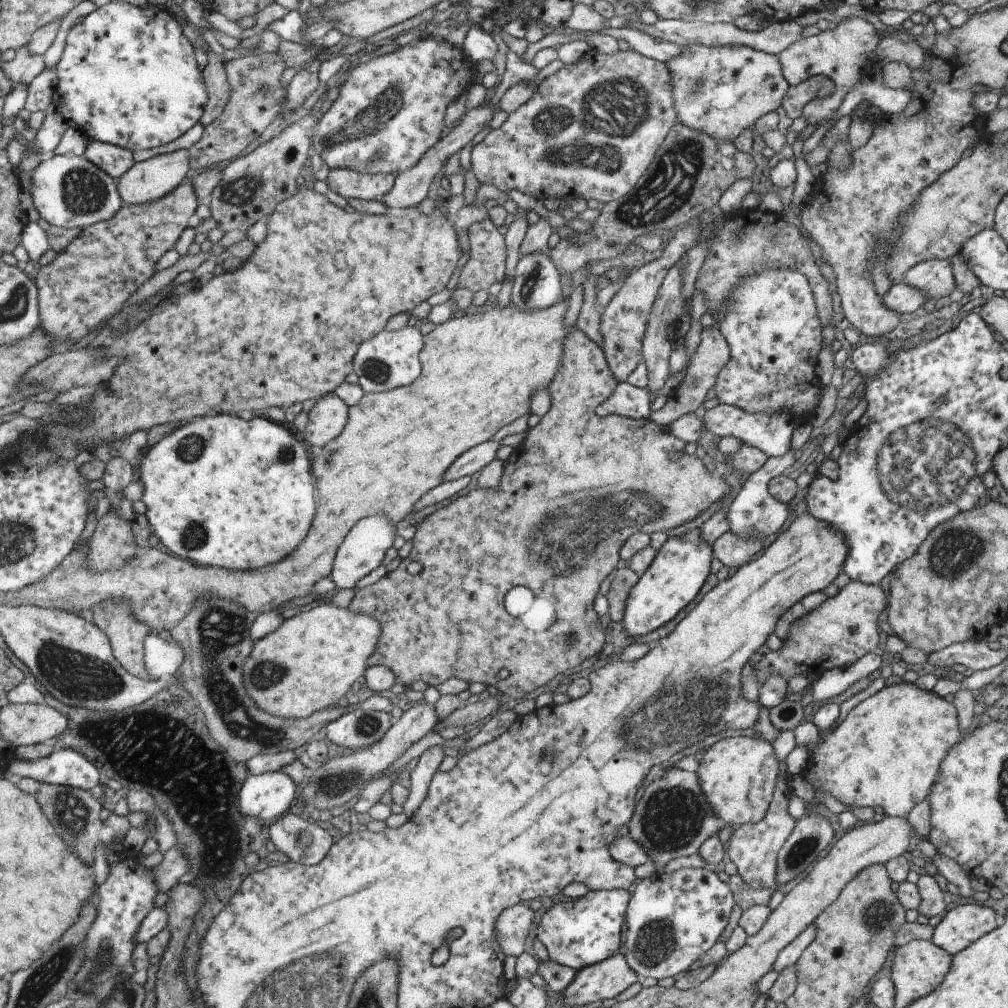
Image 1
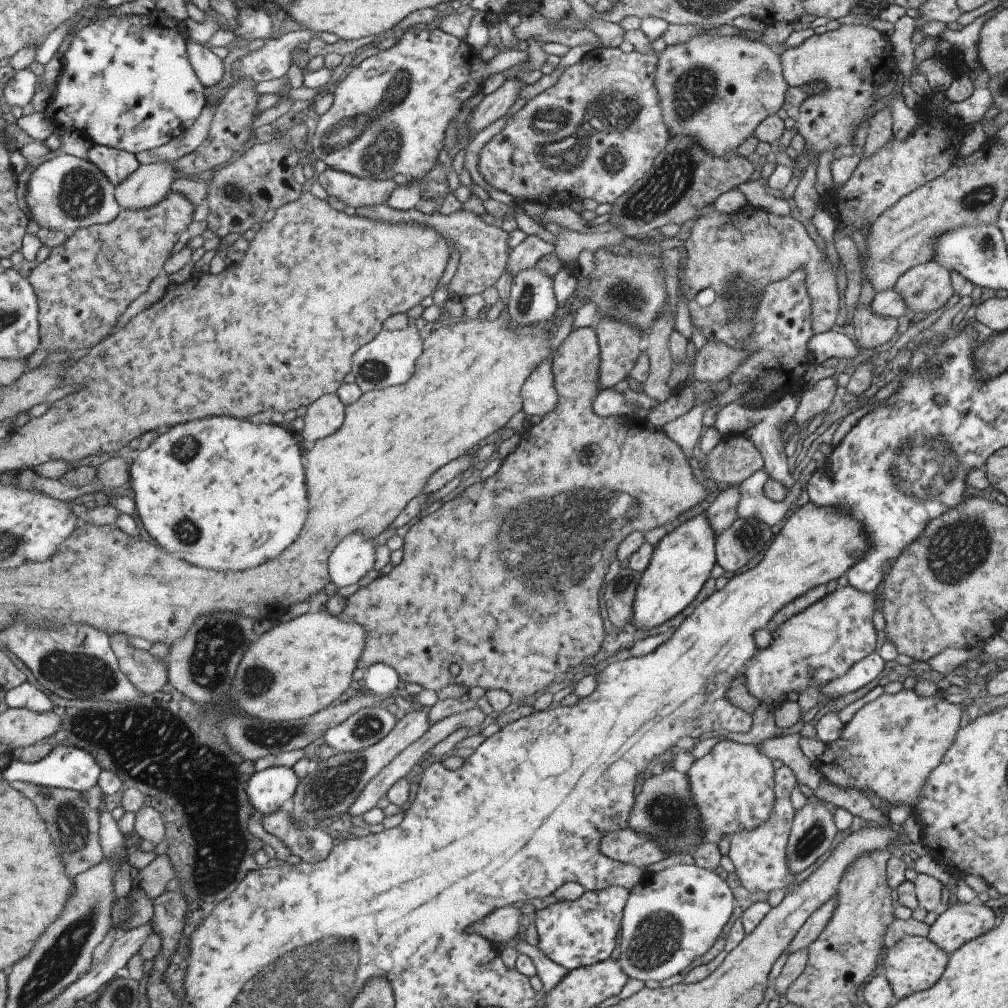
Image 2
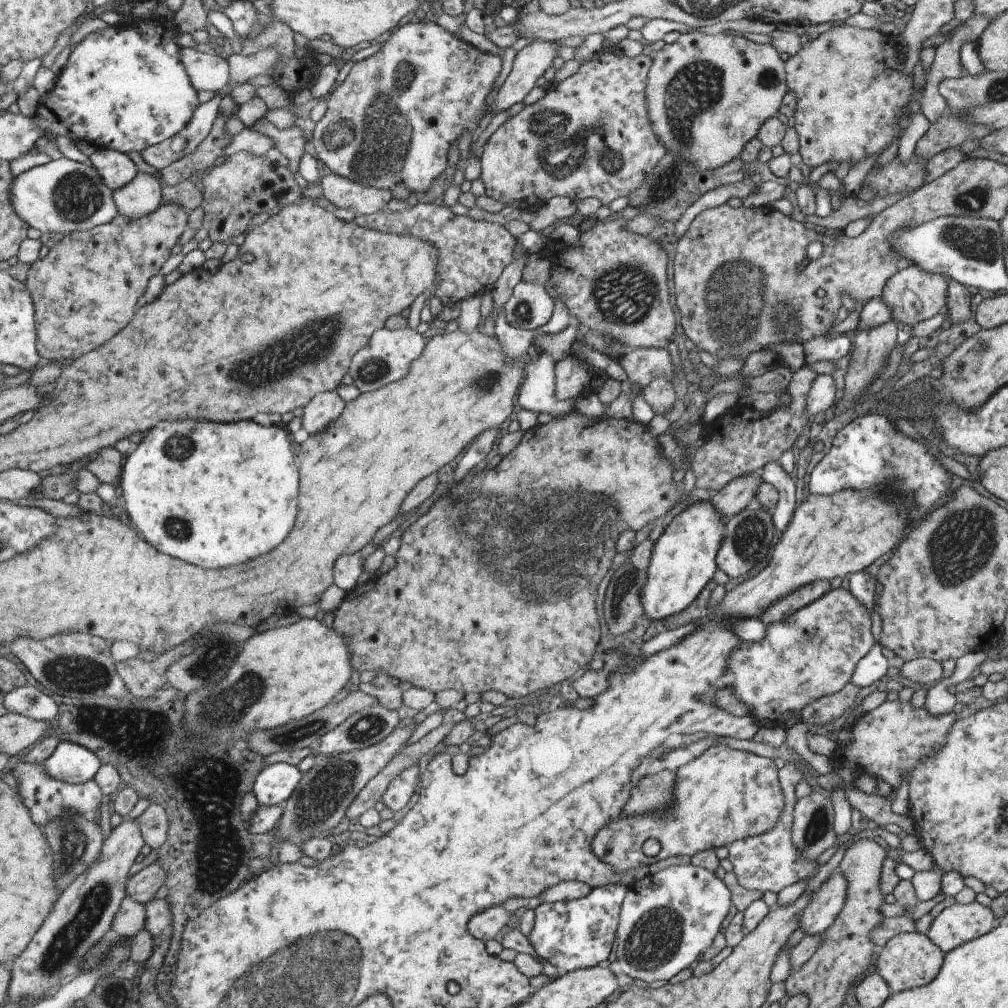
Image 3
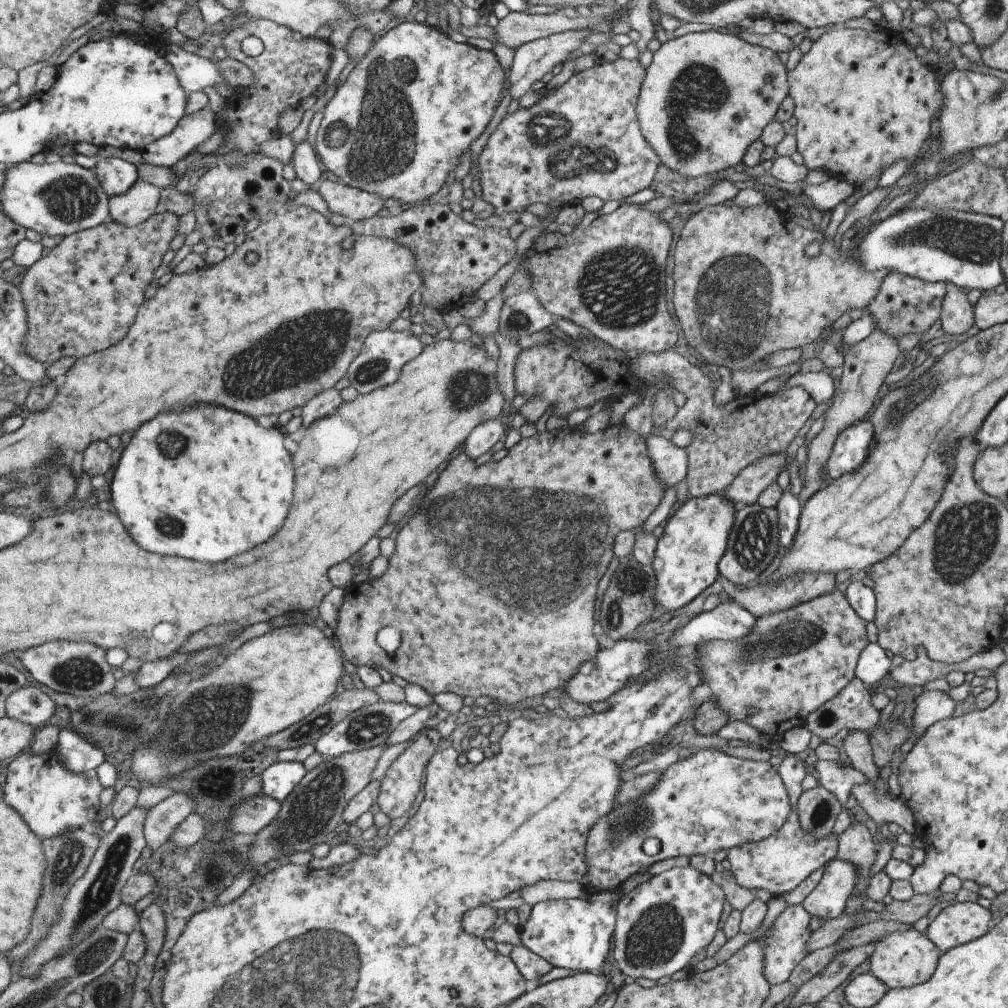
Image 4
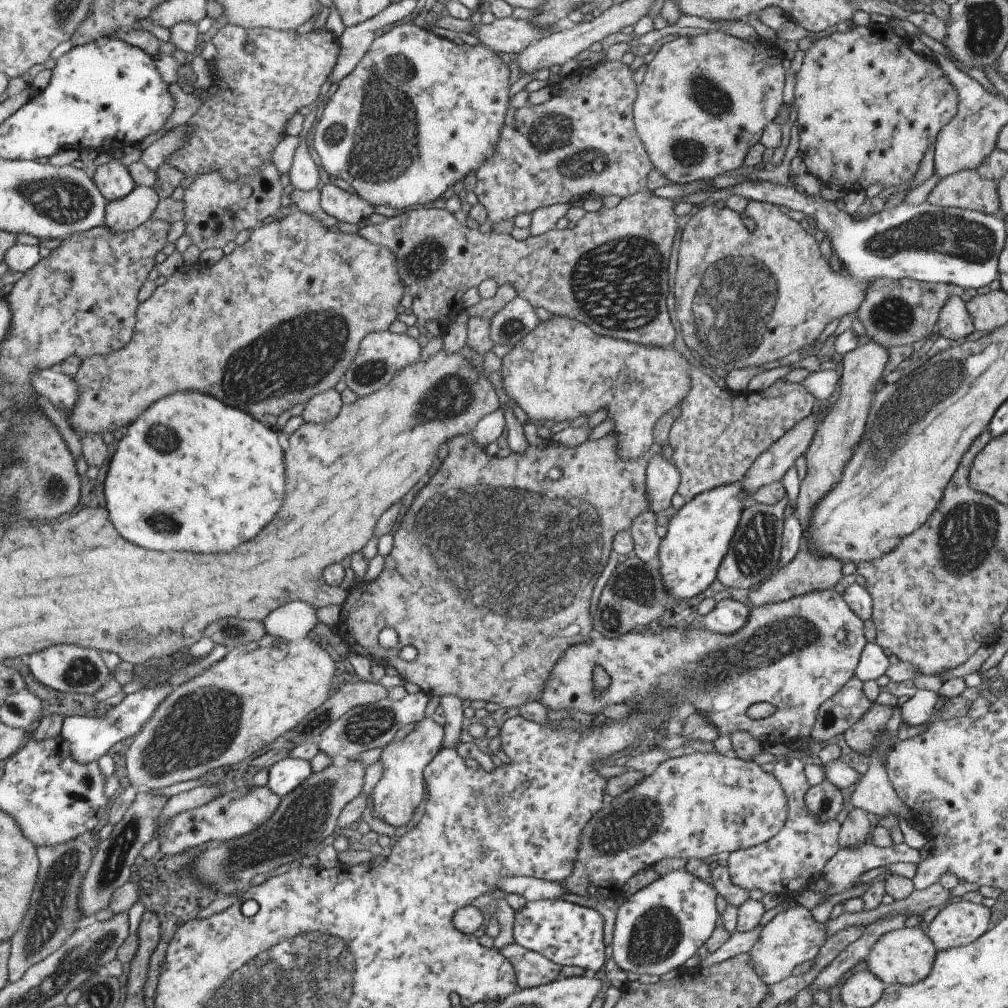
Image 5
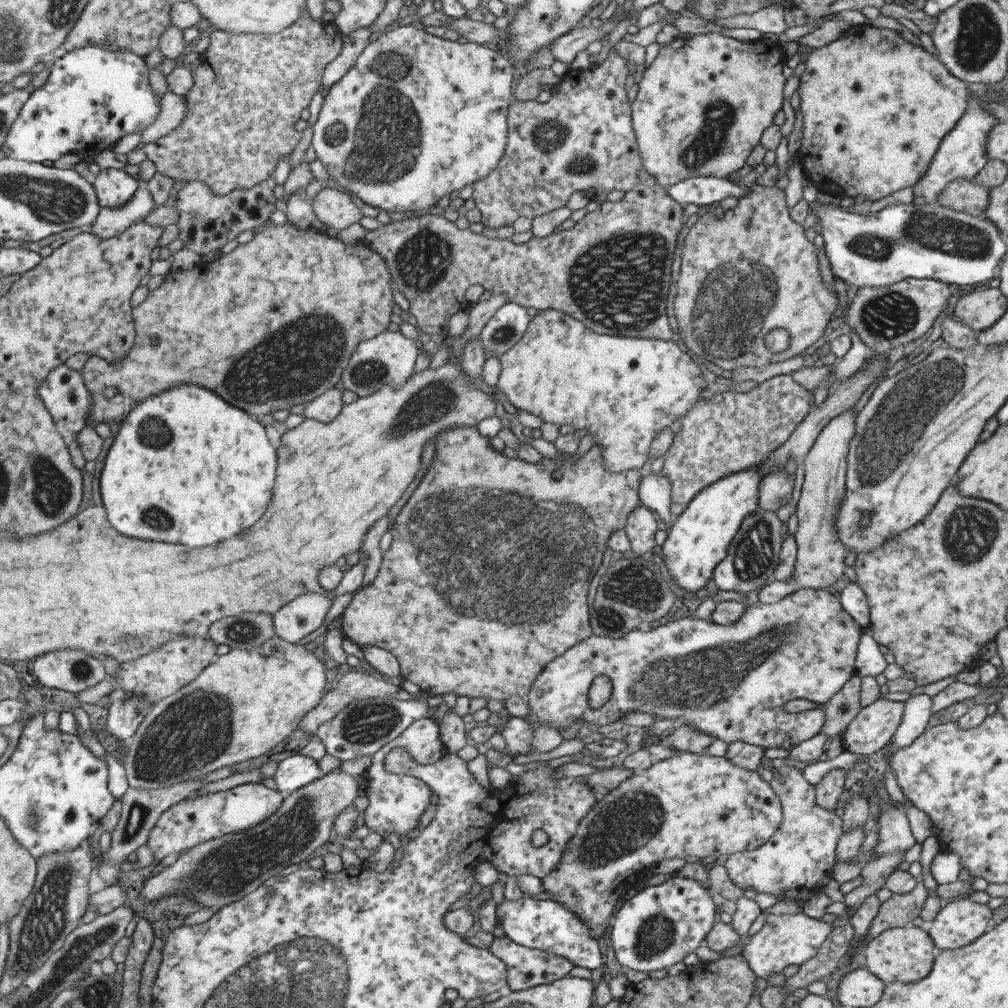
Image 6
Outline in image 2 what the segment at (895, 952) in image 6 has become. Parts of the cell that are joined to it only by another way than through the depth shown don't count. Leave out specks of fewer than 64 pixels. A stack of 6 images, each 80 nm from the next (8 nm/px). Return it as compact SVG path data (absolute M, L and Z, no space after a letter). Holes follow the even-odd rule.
M905 935L886 950L882 974L890 984L893 996L900 999L908 994L925 990L937 982L944 971L947 959L948 954L935 946L927 937Z

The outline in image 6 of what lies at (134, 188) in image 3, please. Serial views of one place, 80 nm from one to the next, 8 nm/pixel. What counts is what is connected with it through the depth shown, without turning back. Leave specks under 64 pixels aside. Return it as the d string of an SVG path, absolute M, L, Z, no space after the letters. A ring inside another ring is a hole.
M141 186L131 202L121 209L102 207L102 212L90 228L90 232L98 235L102 240L112 239L135 223L143 222L149 212L155 208L155 200L151 192L145 186Z

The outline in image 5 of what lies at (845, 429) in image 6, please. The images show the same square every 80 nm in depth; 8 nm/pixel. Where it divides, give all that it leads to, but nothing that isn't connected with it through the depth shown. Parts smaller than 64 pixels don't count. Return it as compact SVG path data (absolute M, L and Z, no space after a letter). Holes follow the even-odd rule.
M867 341L867 343L859 348L854 348L851 352L844 354L838 358L842 364L842 373L839 380L839 396L831 408L828 410L827 414L822 418L819 426L816 428L815 434L804 452L804 458L806 462L806 472L805 477L799 483L798 495L795 504L795 510L797 518L802 528L802 534L806 532L808 527L808 521L810 520L810 515L812 514L812 508L820 501L820 499L826 495L832 488L840 481L842 477L843 467L852 455L852 447L860 440L860 436L863 434L863 429L865 426L865 419L868 413L868 406L875 392L873 388L879 386L876 384L885 362L887 362L887 349L879 346L878 343L873 341ZM800 535L800 549L795 553L795 556L784 567L775 570L771 578L749 590L748 599L751 605L748 608L751 610L756 606L786 601L811 591L831 589L842 577L841 566L842 562L838 558L827 555L822 557L814 553L813 549L809 550L806 547L804 536Z

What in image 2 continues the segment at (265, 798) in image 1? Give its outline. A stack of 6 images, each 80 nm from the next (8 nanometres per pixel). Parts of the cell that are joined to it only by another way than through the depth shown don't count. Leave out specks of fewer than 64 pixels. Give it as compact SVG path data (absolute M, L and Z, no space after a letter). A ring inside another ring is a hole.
M274 766L253 773L245 785L247 802L263 815L287 806L298 783L291 767Z

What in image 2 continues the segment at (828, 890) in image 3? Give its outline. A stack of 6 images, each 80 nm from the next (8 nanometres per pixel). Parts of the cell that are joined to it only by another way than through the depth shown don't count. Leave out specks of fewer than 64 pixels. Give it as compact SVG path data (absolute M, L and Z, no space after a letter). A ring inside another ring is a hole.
M836 896L829 898L829 900L826 900L821 906L818 906L813 912L811 912L788 944L789 953L803 947L807 948L807 946L809 946L823 930L823 927L827 924L835 907Z

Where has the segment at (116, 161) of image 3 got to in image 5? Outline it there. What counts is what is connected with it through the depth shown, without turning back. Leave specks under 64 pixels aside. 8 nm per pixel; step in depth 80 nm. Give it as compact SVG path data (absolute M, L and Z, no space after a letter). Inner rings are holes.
M118 160L98 166L93 177L108 202L124 199L138 185L129 167L123 166Z

